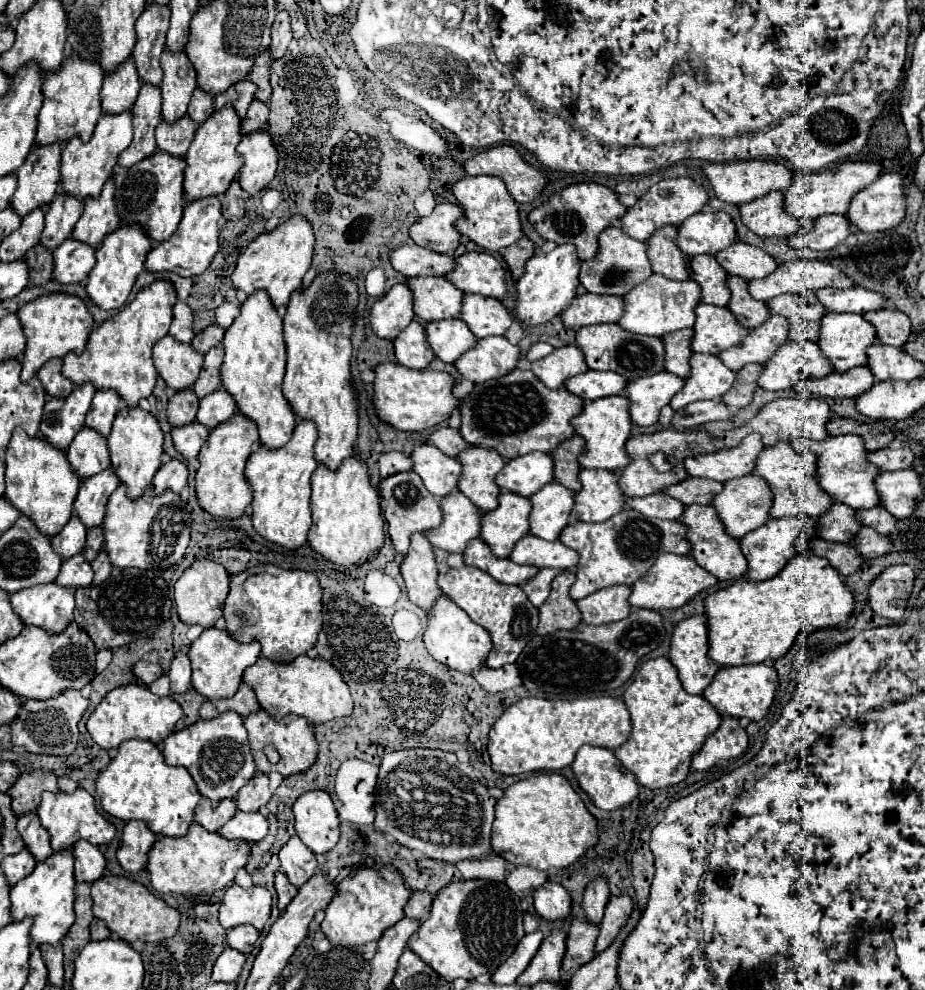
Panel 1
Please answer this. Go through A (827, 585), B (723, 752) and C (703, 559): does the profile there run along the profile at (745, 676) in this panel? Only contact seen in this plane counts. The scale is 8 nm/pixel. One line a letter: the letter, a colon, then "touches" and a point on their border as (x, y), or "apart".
A: touches (741, 664)
B: touches (730, 715)
C: apart

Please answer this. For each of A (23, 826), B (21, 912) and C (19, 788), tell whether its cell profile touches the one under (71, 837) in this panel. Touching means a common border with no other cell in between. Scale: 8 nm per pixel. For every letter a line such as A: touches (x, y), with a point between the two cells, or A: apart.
A: touches (45, 830)
B: touches (63, 849)
C: touches (41, 795)

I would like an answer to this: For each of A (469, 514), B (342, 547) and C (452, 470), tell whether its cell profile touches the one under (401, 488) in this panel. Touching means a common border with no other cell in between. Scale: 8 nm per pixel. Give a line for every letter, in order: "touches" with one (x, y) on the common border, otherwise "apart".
A: touches (441, 517)
B: touches (379, 497)
C: touches (424, 484)

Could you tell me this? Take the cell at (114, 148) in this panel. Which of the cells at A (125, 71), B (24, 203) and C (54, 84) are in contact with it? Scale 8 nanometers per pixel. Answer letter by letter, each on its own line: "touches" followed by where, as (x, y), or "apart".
A: touches (117, 113)
B: touches (58, 167)
C: touches (80, 138)

